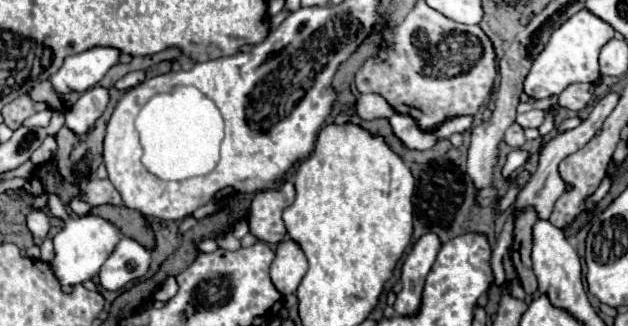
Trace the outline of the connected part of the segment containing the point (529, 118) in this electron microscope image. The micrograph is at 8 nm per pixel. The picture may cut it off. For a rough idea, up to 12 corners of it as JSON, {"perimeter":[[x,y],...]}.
{"perimeter":[[532,109],[516,115],[520,127],[540,127],[544,111]]}

